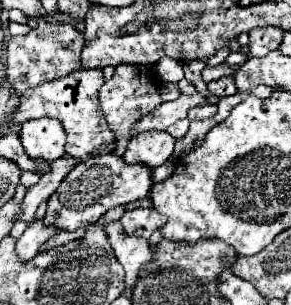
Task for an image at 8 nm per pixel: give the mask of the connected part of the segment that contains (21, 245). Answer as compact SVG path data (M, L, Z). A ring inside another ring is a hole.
M34 220L28 230L16 240L16 254L18 254L18 260L26 262L26 260L32 260L38 252L38 248L52 236L56 236L58 230L56 228L50 228L46 226L42 220Z

